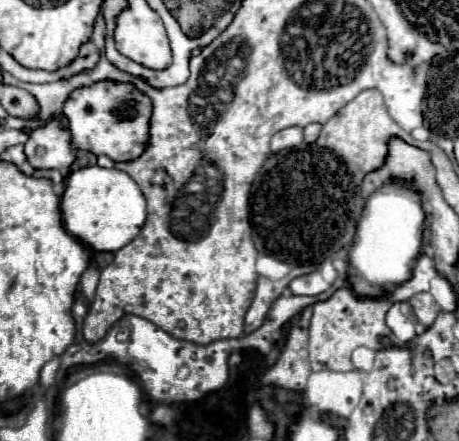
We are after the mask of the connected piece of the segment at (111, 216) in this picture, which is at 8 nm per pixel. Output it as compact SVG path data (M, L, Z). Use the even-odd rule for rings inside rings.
M98 165L70 173L60 207L68 233L98 253L116 253L128 245L128 241L140 233L146 221L146 201L132 177L124 171L102 169Z

